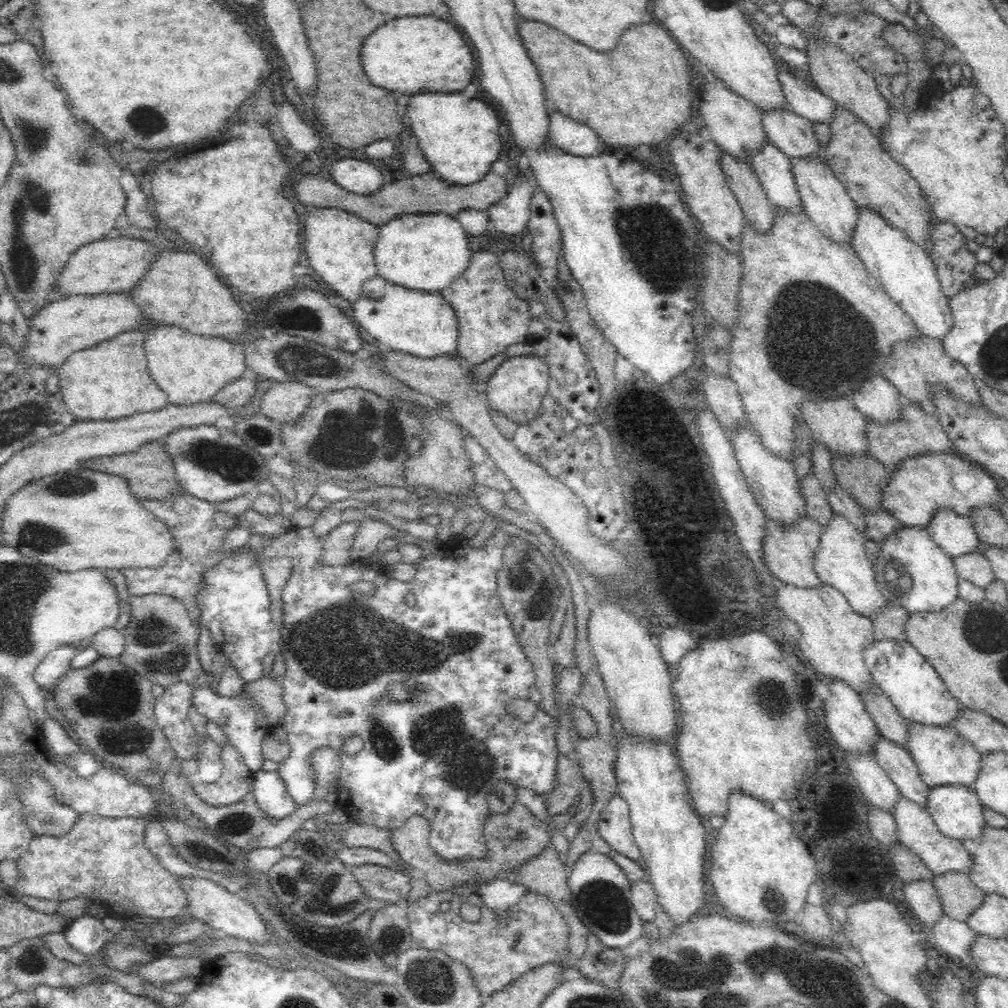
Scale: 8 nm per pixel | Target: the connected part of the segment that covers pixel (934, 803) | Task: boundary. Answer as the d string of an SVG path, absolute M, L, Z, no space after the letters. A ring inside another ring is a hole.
M932 786L926 808L942 834L956 840L982 838L984 826L984 804L978 794L966 786Z

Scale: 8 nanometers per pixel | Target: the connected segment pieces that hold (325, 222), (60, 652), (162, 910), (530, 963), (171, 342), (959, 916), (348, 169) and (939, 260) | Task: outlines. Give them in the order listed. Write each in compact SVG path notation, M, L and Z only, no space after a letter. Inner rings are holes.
M320 208L306 216L302 250L308 256L310 266L346 300L354 302L364 294L364 284L368 278L376 278L380 270L374 262L374 246L380 238L380 228L374 222L364 220L358 214L352 214L342 208Z
M78 642L72 646L54 648L44 656L44 660L34 668L34 682L48 692L48 688L56 686L56 682L70 670L72 658L86 646L86 642Z
M80 814L80 820L64 838L52 836L34 836L26 854L18 860L18 878L14 884L12 896L34 896L42 900L52 900L56 904L68 902L74 898L90 900L92 894L98 898L108 914L110 904L118 904L124 910L124 920L134 918L136 914L150 918L150 920L172 920L182 912L188 904L188 896L180 886L176 874L168 872L150 852L144 848L144 832L146 820L144 818L102 818L94 814Z
M434 892L408 904L406 912L414 948L442 950L452 960L460 960L460 966L472 970L472 976L480 984L478 990L486 998L504 990L530 970L536 970L536 966L544 966L546 962L562 964L564 970L568 970L566 958L570 954L570 930L552 902L538 892L526 896L516 908L510 910L510 926L506 928L500 928L498 922L494 922L494 912L484 904L478 892ZM462 904L478 908L480 918L476 922L464 920L460 914Z
M158 326L144 334L144 350L148 360L148 372L156 384L168 394L168 402L174 406L196 406L198 402L208 402L240 378L248 376L246 354L226 336L200 336L192 334L182 326Z
M938 874L934 886L944 906L944 914L956 922L968 922L986 900L986 892L966 874Z
M344 158L334 162L332 174L328 178L334 180L344 190L350 190L354 194L364 194L364 196L374 194L384 184L382 174L374 164L356 158Z
M934 222L930 232L936 242L928 254L936 268L944 296L954 296L964 290L964 284L974 274L978 254L952 222Z

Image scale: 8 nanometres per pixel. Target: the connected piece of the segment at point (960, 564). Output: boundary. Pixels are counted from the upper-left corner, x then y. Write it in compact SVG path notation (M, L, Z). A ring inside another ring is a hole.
M982 552L964 554L960 558L954 558L954 566L956 566L956 572L958 572L960 578L978 584L982 590L996 580L996 576L992 572L992 566Z

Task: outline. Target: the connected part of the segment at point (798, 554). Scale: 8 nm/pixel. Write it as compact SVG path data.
M800 516L798 522L794 522L792 526L778 526L774 520L766 520L762 558L768 570L780 580L784 580L788 586L800 586L800 588L824 586L824 580L820 580L820 576L814 572L814 560L816 560L816 550L820 546L820 534L822 534L822 526L808 516Z

